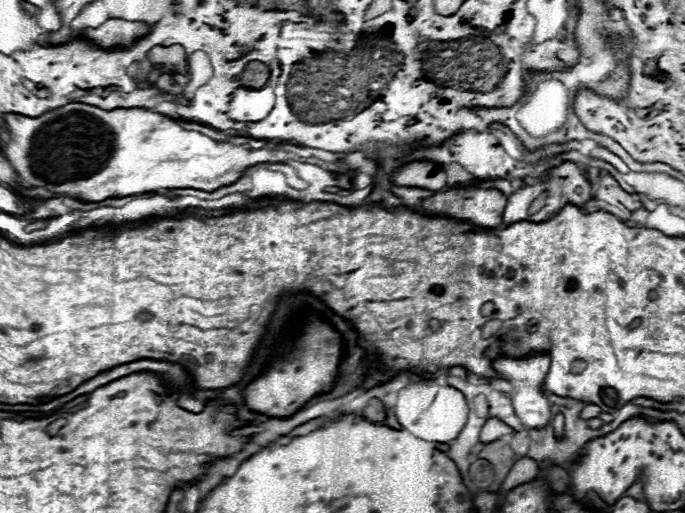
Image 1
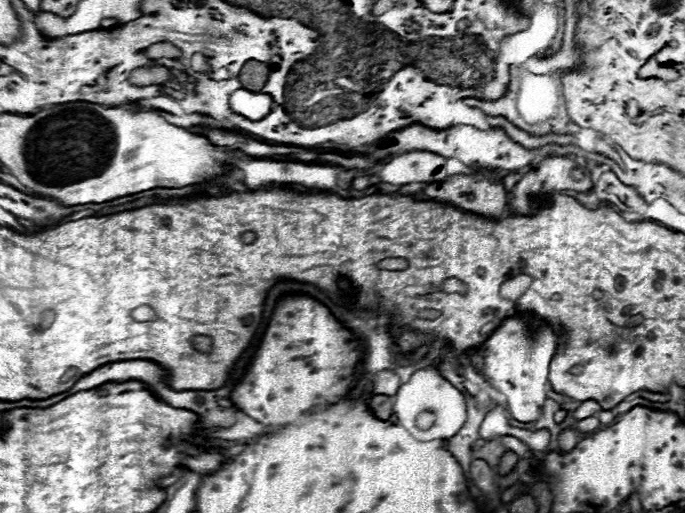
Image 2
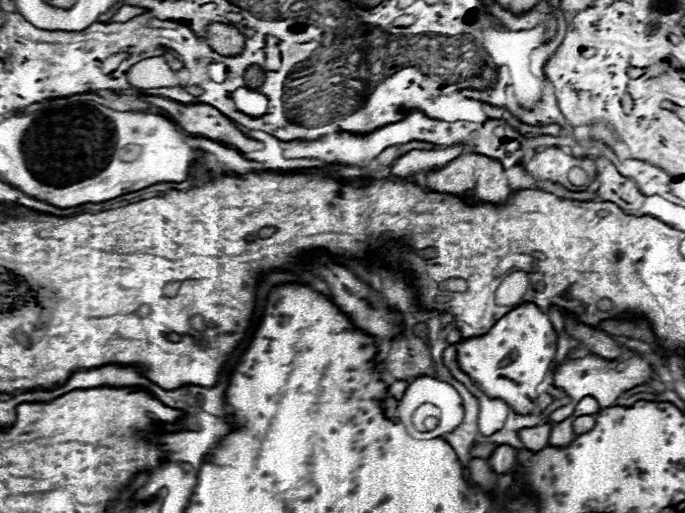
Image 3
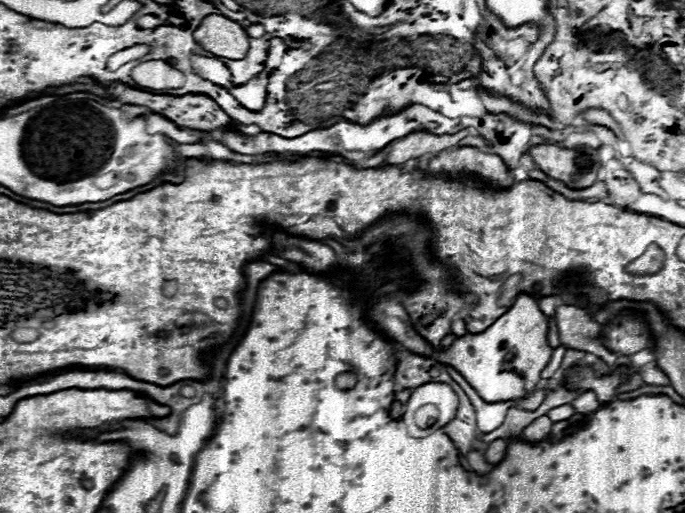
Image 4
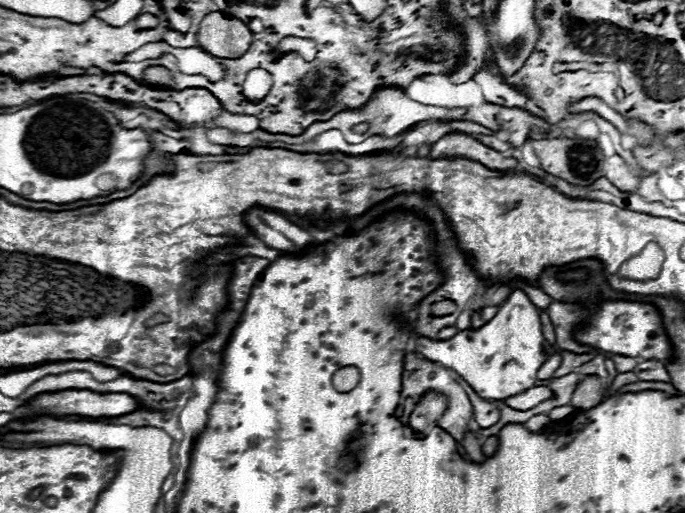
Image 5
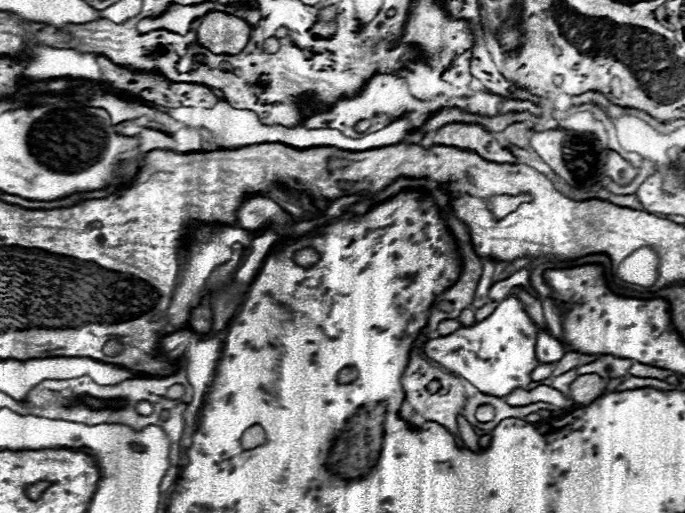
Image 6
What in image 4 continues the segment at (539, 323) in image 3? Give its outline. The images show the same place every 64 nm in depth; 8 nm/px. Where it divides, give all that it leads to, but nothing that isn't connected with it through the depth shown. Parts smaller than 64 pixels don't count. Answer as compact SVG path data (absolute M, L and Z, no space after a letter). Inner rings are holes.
M520 294L512 308L492 326L480 334L456 338L454 344L446 352L438 352L436 358L456 368L486 402L508 402L526 398L536 388L552 352L554 348L548 344L548 318L540 312L534 298Z

